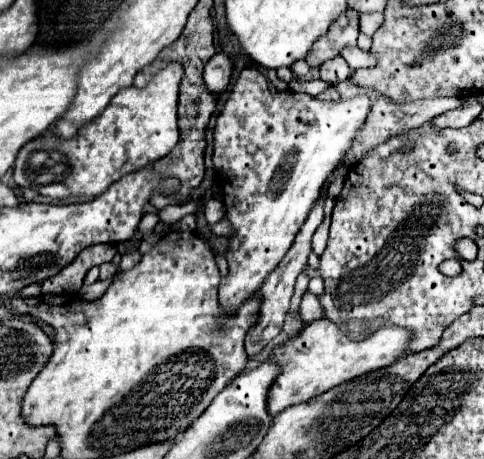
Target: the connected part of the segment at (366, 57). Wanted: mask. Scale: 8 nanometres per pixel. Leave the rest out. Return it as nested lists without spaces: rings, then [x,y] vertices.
[[[348,46],[348,48],[344,48],[340,54],[344,56],[344,60],[348,62],[348,66],[350,66],[352,70],[370,68],[370,66],[374,64],[372,54],[370,54],[370,52],[362,52],[362,50],[356,48],[356,46]]]

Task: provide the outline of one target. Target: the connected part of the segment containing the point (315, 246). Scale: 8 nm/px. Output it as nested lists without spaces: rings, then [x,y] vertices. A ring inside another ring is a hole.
[[[324,220],[312,236],[312,252],[318,256],[322,256],[324,248],[326,248],[326,234],[328,234],[328,220]]]

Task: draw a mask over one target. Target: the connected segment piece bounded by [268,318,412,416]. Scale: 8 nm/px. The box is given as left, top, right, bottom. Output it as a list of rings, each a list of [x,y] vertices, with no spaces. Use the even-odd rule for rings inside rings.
[[[320,318],[310,322],[304,332],[296,340],[288,340],[284,348],[280,348],[280,360],[284,360],[284,372],[280,372],[280,380],[272,384],[272,396],[268,396],[268,410],[272,416],[282,412],[292,404],[306,402],[316,394],[322,394],[342,382],[348,382],[356,376],[386,368],[394,364],[402,354],[404,348],[412,340],[412,330],[402,326],[388,326],[380,324],[370,336],[362,340],[352,340],[346,336],[332,320]]]

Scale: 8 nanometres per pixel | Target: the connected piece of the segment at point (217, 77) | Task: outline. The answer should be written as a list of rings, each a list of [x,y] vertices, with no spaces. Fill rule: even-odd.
[[[226,54],[212,56],[212,60],[208,60],[208,64],[204,68],[204,84],[206,84],[208,92],[212,92],[212,94],[224,92],[224,88],[230,82],[230,74],[232,74],[230,58]]]

